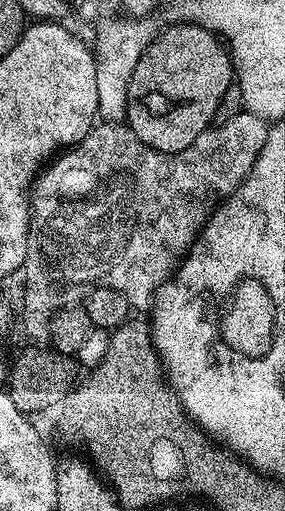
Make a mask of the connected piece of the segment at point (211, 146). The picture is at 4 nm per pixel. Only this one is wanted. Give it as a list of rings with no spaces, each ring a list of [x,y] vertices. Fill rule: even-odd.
[[[242,111],[225,123],[212,124],[185,151],[162,153],[141,143],[126,124],[99,123],[85,139],[60,152],[36,177],[30,198],[34,212],[21,270],[22,320],[50,322],[51,314],[60,308],[59,296],[70,285],[113,287],[113,291],[125,295],[132,310],[150,310],[156,289],[179,268],[215,206],[247,178],[253,163],[257,163],[268,128],[268,122]]]

